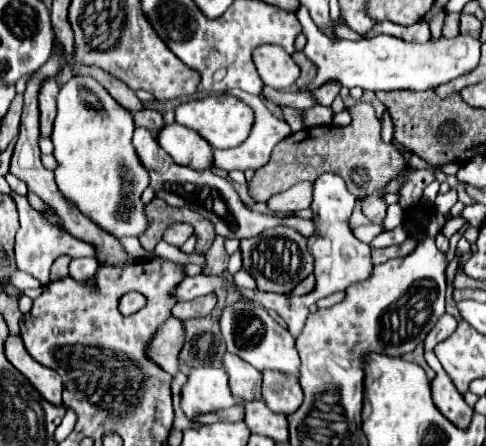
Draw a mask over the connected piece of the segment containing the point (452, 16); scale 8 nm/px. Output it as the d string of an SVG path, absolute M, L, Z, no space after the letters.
M447 13L445 25L443 25L445 37L457 37L459 35L459 13Z

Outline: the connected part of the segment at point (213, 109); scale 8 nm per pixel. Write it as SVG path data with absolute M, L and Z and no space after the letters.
M217 93L217 95L207 95L203 99L181 103L175 109L175 121L189 129L195 129L211 147L231 149L241 145L247 139L253 125L253 109L233 95Z

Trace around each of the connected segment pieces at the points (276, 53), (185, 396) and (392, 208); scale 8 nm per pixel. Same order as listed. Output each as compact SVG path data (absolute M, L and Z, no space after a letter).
M259 45L253 51L253 63L263 83L273 89L287 89L299 77L297 63L279 45Z
M215 367L191 369L191 373L187 375L187 383L181 389L181 409L185 411L189 419L197 413L211 413L211 411L219 411L231 405L235 405L235 397L229 391L227 373L223 369L215 369Z
M391 204L387 208L387 231L397 227L403 218L404 209L398 204Z

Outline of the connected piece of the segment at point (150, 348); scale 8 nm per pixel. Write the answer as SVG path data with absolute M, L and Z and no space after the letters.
M169 317L169 321L165 321L165 325L161 325L161 329L157 329L157 333L149 339L145 355L151 357L151 361L157 361L161 369L175 375L179 371L177 353L181 345L183 345L183 325L179 319Z

